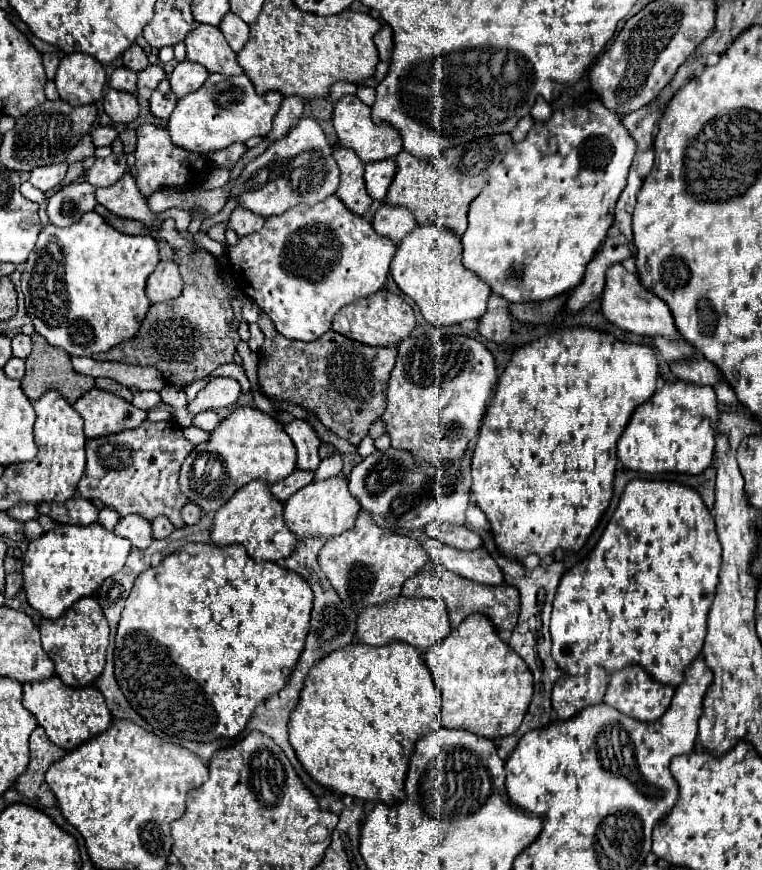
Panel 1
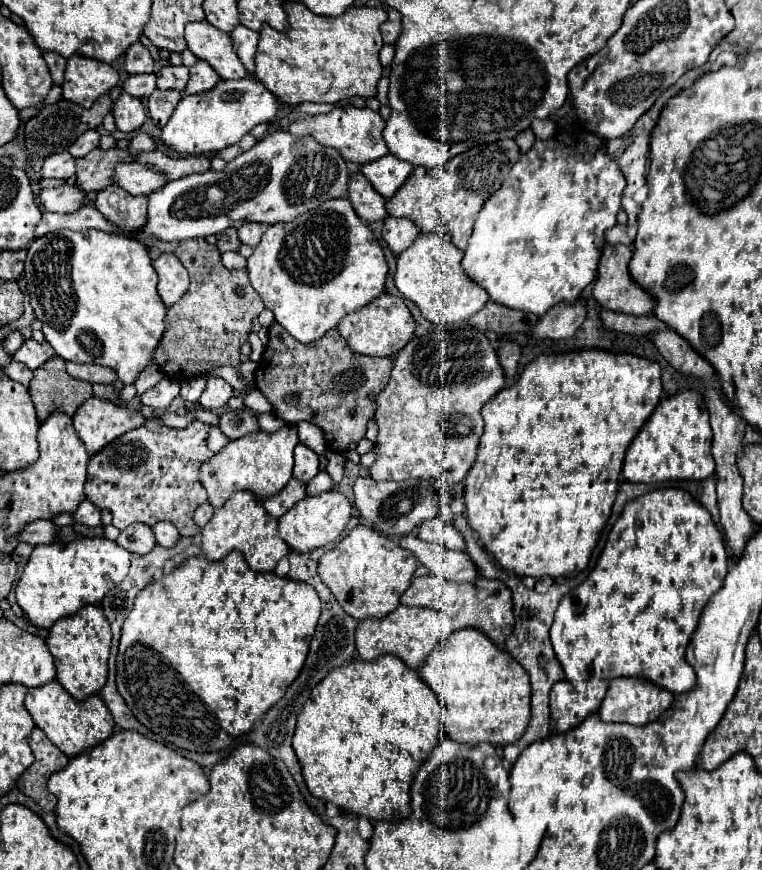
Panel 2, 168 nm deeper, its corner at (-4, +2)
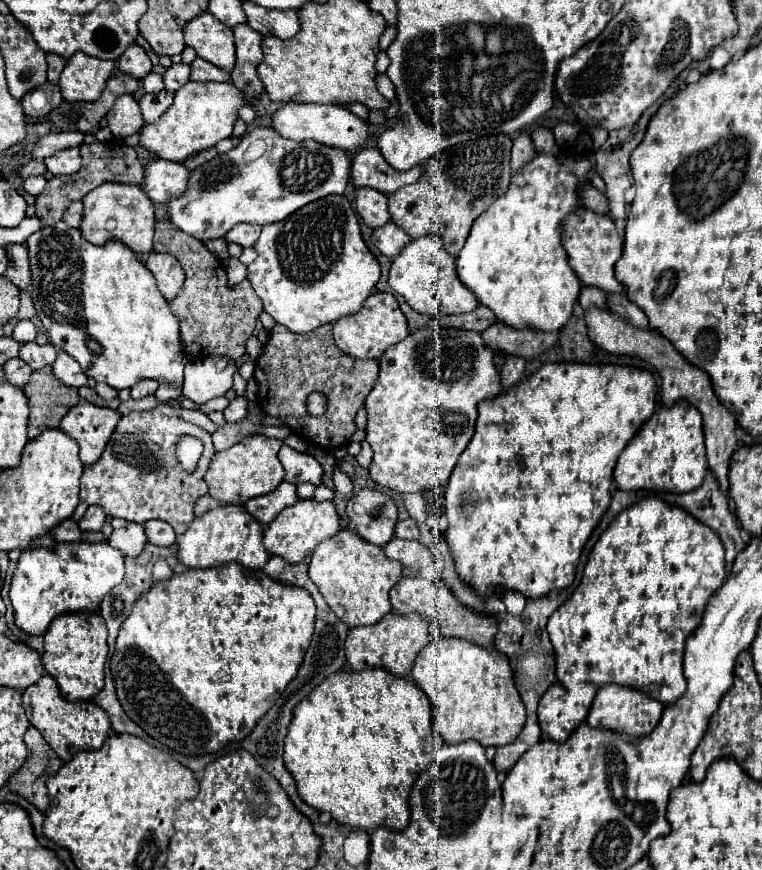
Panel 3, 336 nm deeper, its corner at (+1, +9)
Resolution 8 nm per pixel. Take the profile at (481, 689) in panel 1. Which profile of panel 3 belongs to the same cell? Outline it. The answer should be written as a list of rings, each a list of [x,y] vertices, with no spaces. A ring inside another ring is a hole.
[[[440,639],[424,647],[416,657],[410,675],[416,687],[428,695],[434,731],[446,745],[474,739],[482,743],[482,747],[502,747],[514,743],[520,735],[526,721],[526,709],[514,687],[506,655],[482,651],[482,647],[462,643],[462,639]]]

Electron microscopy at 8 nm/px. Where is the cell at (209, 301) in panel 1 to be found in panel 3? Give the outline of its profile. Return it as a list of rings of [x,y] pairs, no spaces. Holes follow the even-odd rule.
[[[170,219],[156,221],[154,251],[174,255],[186,273],[184,287],[170,301],[170,309],[182,323],[182,345],[188,357],[196,359],[206,355],[224,355],[230,359],[240,359],[246,353],[246,341],[254,331],[256,319],[262,313],[262,301],[254,293],[250,281],[246,279],[238,287],[230,287],[226,269],[222,271],[220,263],[204,247],[204,243],[174,227]]]

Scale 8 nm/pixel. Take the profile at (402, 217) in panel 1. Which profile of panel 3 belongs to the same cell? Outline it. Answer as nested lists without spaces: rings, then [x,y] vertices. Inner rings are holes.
[[[386,223],[386,227],[374,229],[372,243],[382,255],[394,259],[410,243],[410,237],[396,223]]]

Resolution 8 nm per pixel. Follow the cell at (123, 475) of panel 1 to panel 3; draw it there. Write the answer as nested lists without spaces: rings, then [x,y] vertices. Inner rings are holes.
[[[156,405],[150,411],[132,411],[124,415],[98,463],[84,469],[80,481],[80,499],[90,505],[100,505],[110,517],[146,523],[150,519],[166,521],[182,535],[194,521],[194,503],[208,493],[204,475],[214,457],[210,433],[194,423],[186,423],[170,405]],[[190,435],[202,441],[204,453],[194,471],[182,469],[176,459],[176,443],[180,437]]]

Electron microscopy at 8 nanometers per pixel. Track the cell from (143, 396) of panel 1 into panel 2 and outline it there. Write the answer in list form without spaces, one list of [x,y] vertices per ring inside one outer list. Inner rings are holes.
[[[163,378],[159,384],[149,388],[145,394],[141,394],[141,404],[151,406],[155,410],[163,410],[171,404],[171,400],[179,394],[179,380]]]

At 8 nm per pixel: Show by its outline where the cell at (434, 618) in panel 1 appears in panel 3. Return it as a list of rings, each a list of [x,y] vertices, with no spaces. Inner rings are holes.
[[[388,613],[380,623],[368,627],[354,627],[346,639],[346,659],[352,671],[362,671],[366,667],[382,667],[396,677],[406,677],[416,655],[430,643],[430,631],[426,627],[426,619],[418,617],[416,613],[410,615],[396,615]]]

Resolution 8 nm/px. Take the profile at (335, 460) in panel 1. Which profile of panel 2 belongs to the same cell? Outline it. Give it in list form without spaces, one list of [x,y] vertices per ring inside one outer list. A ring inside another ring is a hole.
[[[319,472],[309,484],[307,484],[307,494],[319,494],[323,490],[331,490],[333,488],[333,478],[329,476],[329,472]]]

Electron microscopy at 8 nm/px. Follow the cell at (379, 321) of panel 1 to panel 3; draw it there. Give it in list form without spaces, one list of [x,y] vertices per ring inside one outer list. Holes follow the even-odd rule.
[[[376,291],[364,301],[364,307],[358,313],[338,319],[334,323],[332,333],[336,347],[346,355],[352,355],[356,359],[380,359],[388,347],[396,345],[408,335],[408,325],[404,313],[398,307],[396,297],[392,293]]]

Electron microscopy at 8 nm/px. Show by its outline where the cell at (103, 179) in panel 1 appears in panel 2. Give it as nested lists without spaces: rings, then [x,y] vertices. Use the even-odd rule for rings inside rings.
[[[119,162],[115,166],[113,182],[129,194],[151,194],[151,190],[167,184],[165,176],[157,168],[139,162]]]

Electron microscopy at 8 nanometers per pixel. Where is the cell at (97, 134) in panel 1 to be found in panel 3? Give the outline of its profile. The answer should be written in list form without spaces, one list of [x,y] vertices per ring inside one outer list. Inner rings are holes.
[[[74,131],[74,133],[54,133],[54,135],[44,135],[36,141],[34,151],[32,151],[32,159],[36,161],[44,161],[46,157],[54,155],[56,151],[62,151],[66,147],[74,147],[74,145],[82,145],[84,135]]]

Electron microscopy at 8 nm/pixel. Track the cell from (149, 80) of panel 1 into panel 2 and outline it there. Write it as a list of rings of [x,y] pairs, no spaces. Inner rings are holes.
[[[163,66],[155,76],[157,76],[157,88],[159,90],[185,90],[187,84],[187,74],[189,68],[185,66]]]

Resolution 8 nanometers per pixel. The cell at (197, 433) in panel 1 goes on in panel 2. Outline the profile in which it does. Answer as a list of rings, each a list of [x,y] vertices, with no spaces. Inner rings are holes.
[[[209,426],[209,436],[207,436],[207,446],[211,452],[219,452],[223,446],[227,446],[229,438],[217,428],[217,426]]]

